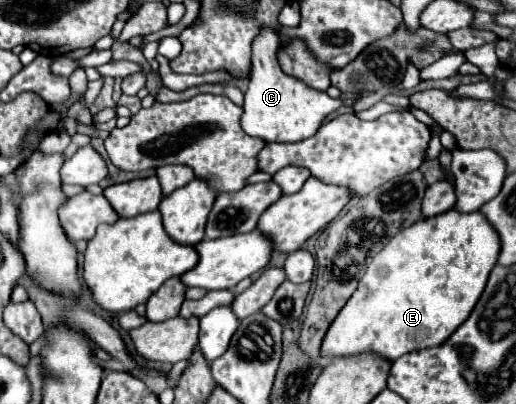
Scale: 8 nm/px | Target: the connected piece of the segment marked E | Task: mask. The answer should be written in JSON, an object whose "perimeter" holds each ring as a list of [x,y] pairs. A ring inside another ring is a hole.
{"perimeter":[[[451,209],[435,219],[419,219],[395,235],[369,263],[357,291],[329,325],[321,357],[373,353],[395,361],[409,351],[439,347],[471,315],[497,255],[499,237],[477,211],[463,215]]]}

